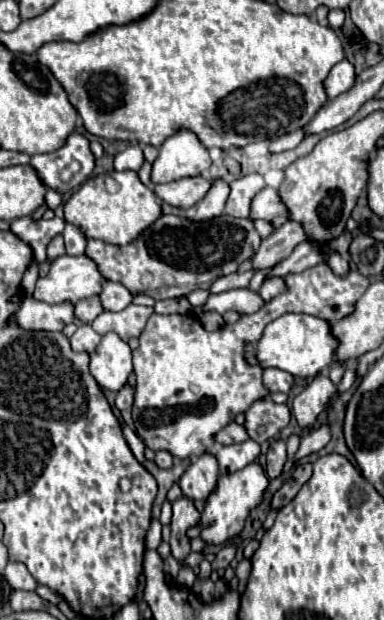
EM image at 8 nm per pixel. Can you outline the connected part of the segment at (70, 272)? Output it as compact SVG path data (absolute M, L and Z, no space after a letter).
M79 255L79 257L57 257L51 263L51 269L45 277L39 277L35 291L33 291L33 299L37 301L45 301L45 303L77 303L77 299L87 299L89 295L97 295L101 291L101 273L97 271L97 265L87 257L87 255Z

